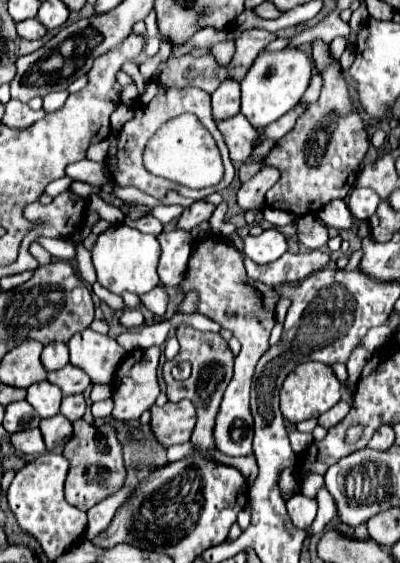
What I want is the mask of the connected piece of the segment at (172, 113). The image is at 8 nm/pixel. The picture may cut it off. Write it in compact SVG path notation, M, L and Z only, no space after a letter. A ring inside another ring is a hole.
M150 79L150 81L148 81L146 91L138 97L138 101L136 101L136 105L134 105L134 117L132 117L130 121L126 121L124 127L118 131L118 153L116 153L116 157L118 157L116 171L110 173L112 179L114 179L114 183L118 183L120 187L130 187L130 185L132 185L132 187L136 187L136 189L140 189L140 191L156 197L156 199L164 199L168 191L176 191L176 193L180 193L182 197L204 199L204 197L210 195L210 193L216 193L216 191L226 189L226 187L232 183L234 175L236 175L236 169L234 169L234 165L232 165L232 161L230 161L230 157L228 157L226 143L222 141L222 135L220 135L220 131L218 131L218 127L216 127L216 123L212 121L212 115L210 115L210 95L204 93L202 89L196 89L196 87L168 87L168 85L158 83L158 79ZM182 113L194 113L194 115L200 119L200 123L210 131L210 135L214 137L214 141L216 141L216 145L218 145L218 149L220 149L222 163L224 163L224 169L226 169L226 171L224 171L224 179L218 183L218 189L192 191L192 189L186 189L186 187L182 187L182 185L170 183L170 181L166 181L166 179L162 179L162 177L158 177L158 175L152 175L152 173L146 171L146 167L144 167L144 149L146 149L148 141L154 137L154 133L156 133L164 123L168 123L170 119L174 119L174 117L178 117L178 115L182 115Z

